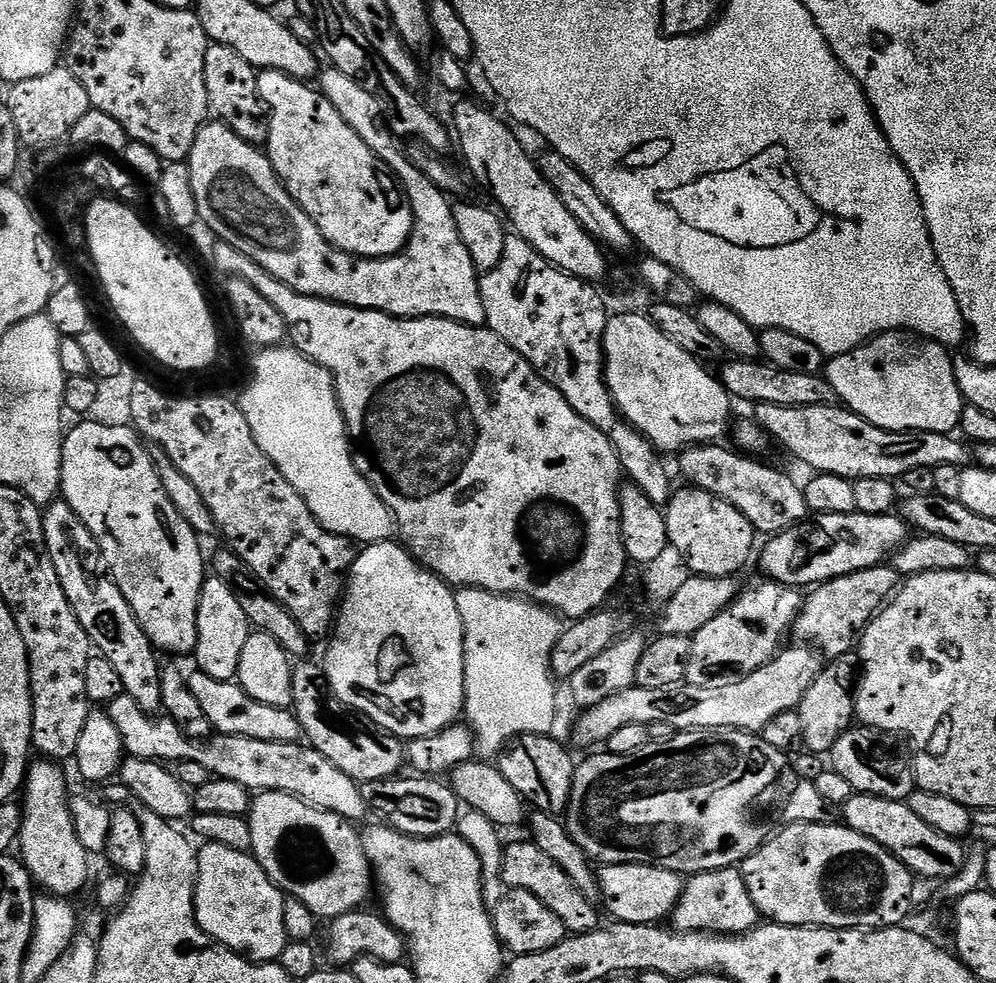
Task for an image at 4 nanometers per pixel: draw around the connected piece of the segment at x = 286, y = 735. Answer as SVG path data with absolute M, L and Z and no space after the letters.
M199 670L193 673L188 676L190 690L194 690L194 698L198 698L202 711L206 713L206 718L210 718L213 729L219 735L254 738L258 742L301 743L300 723L291 708L266 706L266 702L258 702L250 698L250 694L246 694L246 690L240 687L239 683L210 678Z

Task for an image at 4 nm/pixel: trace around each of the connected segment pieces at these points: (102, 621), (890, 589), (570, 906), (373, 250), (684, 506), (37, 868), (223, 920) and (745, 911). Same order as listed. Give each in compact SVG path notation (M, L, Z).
M62 498L43 509L44 537L50 550L50 558L54 562L54 570L58 570L58 582L62 582L62 590L66 590L66 598L78 618L82 622L82 630L86 630L92 639L92 647L101 656L105 656L113 664L115 672L122 678L124 695L134 698L138 706L149 714L156 714L164 707L162 702L161 657L153 648L150 638L142 630L134 610L126 602L122 590L107 575L95 576L84 569L80 560L101 559L100 547L86 530L82 518L74 514L74 510Z
M877 566L874 568L867 568L866 570L862 570L861 572L851 572L850 574L846 574L845 576L839 576L838 578L834 578L833 580L829 580L828 583L819 585L815 590L809 591L812 592L809 596L806 596L806 599L800 605L800 613L796 616L796 623L794 625L794 636L797 636L797 641L807 642L809 645L815 646L821 653L827 654L829 652L829 657L832 658L844 658L849 654L848 651L853 651L854 645L857 643L858 637L863 633L864 629L867 628L869 622L876 617L876 613L880 611L881 608L884 607L885 604L888 603L889 600L892 599L894 593L898 588L898 573L895 567L892 566Z
M531 842L509 843L504 850L500 877L504 879L505 889L530 890L534 898L546 902L546 906L550 906L550 910L554 910L554 914L562 918L564 927L569 933L592 932L595 928L601 927L602 920L596 913L597 905L591 904L582 894L582 890L578 890L578 886L574 886L574 882L566 878L566 870L562 870L562 866L558 866L558 862L553 862L547 854L542 854L542 850L538 850L536 844Z
M264 70L258 75L258 94L264 100L264 107L268 113L268 143L266 145L268 161L274 166L276 175L280 177L281 184L294 198L297 206L316 223L318 230L322 230L324 237L333 246L341 248L351 256L363 256L365 260L380 260L383 256L398 255L408 245L408 239L412 237L412 204L408 201L408 196L404 193L403 187L390 171L389 165L380 161L374 149L366 146L366 142L362 142L360 135L341 118L336 107L324 97L323 92L317 90L311 83L295 80L294 77L287 76L285 72Z
M684 486L684 489L673 491L672 499L668 501L666 515L664 517L668 527L668 543L673 549L677 548L688 559L688 572L698 576L722 576L735 577L735 572L740 572L748 564L752 556L752 547L756 544L758 533L750 526L750 522L730 502L722 502L709 492L703 492L700 488Z
M36 758L28 765L22 785L22 815L18 837L19 859L24 869L32 875L33 885L45 893L72 898L84 888L88 880L90 853L78 842L74 818L68 808L68 780L59 763L47 758Z
M205 843L203 847L199 849L196 875L196 920L201 930L227 946L231 952L247 956L253 962L279 961L282 950L286 950L289 942L286 922L282 922L285 893L281 892L278 885L268 877L266 870L262 870L262 866L251 852L232 850L230 846L210 843Z
M723 868L713 872L695 873L685 883L684 891L672 910L670 920L681 932L739 934L756 927L758 913L750 898L750 890L746 890L743 871Z

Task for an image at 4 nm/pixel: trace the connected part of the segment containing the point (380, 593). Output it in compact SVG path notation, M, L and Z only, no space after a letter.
M381 542L359 549L342 593L342 603L339 605L338 615L334 620L335 628L336 633L333 634L332 641L328 644L328 653L325 654L324 660L322 659L322 667L324 677L328 679L332 692L345 706L354 712L366 714L374 722L378 722L380 728L393 732L395 736L405 741L433 736L444 728L452 727L461 719L464 712L464 623L462 614L458 610L456 592L433 572L429 572L427 568L421 568L416 559L408 553L407 548L396 542Z

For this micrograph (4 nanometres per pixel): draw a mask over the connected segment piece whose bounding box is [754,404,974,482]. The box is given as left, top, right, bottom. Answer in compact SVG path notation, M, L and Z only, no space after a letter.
M757 404L754 408L754 419L773 441L776 440L796 460L801 460L811 471L825 476L841 476L853 482L862 478L886 478L895 481L908 470L918 467L936 468L954 466L963 469L974 460L969 445L963 439L942 432L887 432L862 417L849 412L843 406L774 406Z

